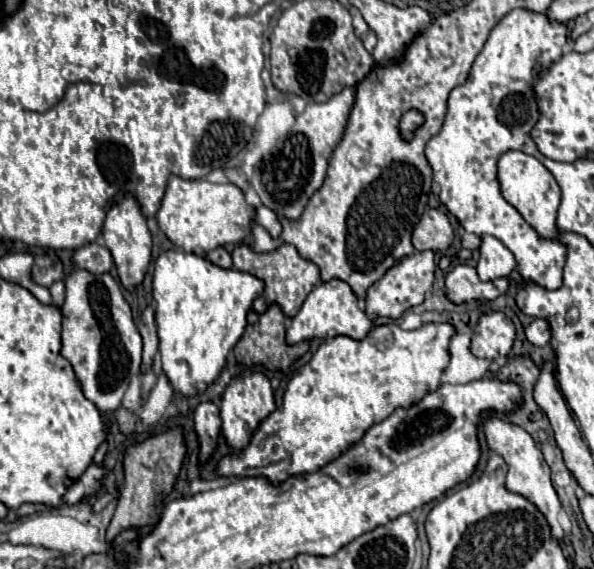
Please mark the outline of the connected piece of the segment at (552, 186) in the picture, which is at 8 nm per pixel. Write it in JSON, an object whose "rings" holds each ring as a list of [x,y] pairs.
{"rings":[[[508,151],[498,161],[498,181],[504,199],[514,205],[520,215],[530,223],[542,237],[558,237],[556,213],[560,205],[560,187],[556,185],[552,173],[536,159],[522,151]]]}

